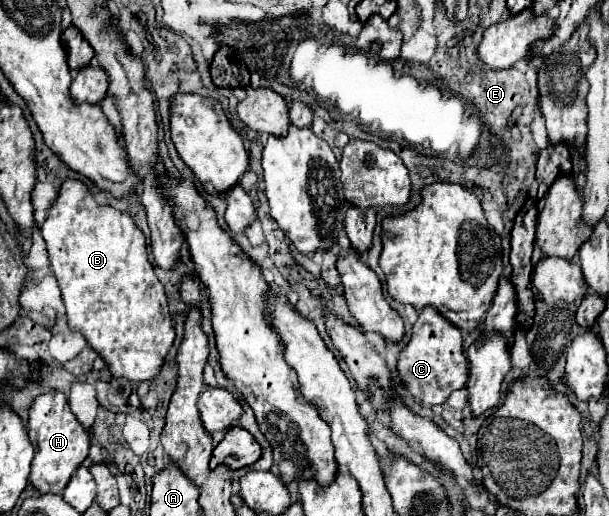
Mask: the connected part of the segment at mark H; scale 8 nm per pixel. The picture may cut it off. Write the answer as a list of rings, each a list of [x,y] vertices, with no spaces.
[[[51,390],[43,396],[37,396],[37,400],[29,410],[27,436],[31,444],[37,448],[31,464],[31,478],[29,478],[31,486],[39,494],[47,494],[47,492],[61,494],[65,490],[65,484],[69,484],[73,472],[81,466],[81,462],[89,454],[89,434],[77,422],[63,392]]]

